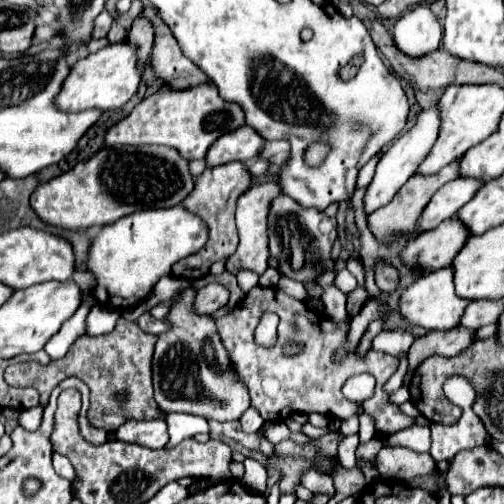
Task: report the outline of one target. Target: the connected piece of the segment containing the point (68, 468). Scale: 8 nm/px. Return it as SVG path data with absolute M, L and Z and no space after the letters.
M53 454L53 468L55 468L55 472L59 474L59 476L63 476L63 478L67 478L67 480L73 480L73 466L71 466L71 462L67 460L67 458L63 458L61 454Z

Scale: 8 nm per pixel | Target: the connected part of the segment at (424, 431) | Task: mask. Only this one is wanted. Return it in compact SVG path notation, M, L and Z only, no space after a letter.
M411 426L399 430L387 438L389 446L403 446L413 452L429 452L431 448L431 434L427 426Z

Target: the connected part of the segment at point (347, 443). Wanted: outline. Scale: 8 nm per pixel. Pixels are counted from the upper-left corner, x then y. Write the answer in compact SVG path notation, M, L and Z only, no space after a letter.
M343 436L339 440L339 460L343 462L345 468L355 466L355 450L357 450L357 446L359 446L357 436Z

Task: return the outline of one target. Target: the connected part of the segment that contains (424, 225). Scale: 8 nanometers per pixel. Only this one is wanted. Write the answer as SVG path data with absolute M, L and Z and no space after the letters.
M457 178L453 182L447 182L429 200L427 208L423 210L421 218L417 220L417 228L421 232L437 228L443 220L451 218L465 202L469 202L481 186L483 186L483 182L473 180L473 178Z

